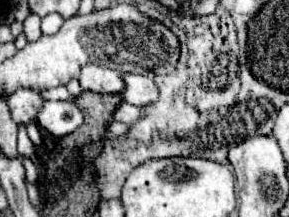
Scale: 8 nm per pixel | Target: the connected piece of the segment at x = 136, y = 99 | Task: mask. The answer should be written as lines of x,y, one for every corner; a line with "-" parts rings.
126,73
124,81
126,81
126,89
122,91
122,97
124,97
126,103
144,107
144,105
152,105
154,101
158,101
160,89
158,89
158,85
154,83
152,77

